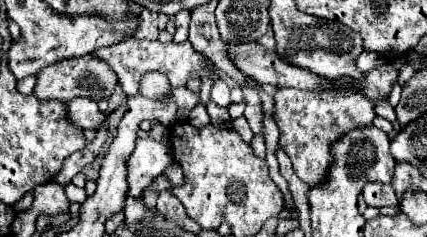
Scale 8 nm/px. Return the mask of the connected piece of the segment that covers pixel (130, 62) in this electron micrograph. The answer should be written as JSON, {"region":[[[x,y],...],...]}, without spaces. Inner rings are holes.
{"region":[[[126,39],[126,41],[120,41],[116,45],[110,45],[110,47],[100,47],[94,51],[96,57],[100,57],[102,61],[106,61],[114,71],[116,75],[120,77],[120,85],[124,89],[126,95],[130,97],[136,97],[136,93],[140,93],[140,81],[144,79],[144,73],[150,73],[150,71],[160,71],[164,73],[170,83],[174,87],[186,87],[188,79],[190,77],[204,77],[204,75],[210,75],[212,77],[212,93],[210,93],[210,99],[216,103],[216,105],[230,105],[230,87],[228,83],[220,77],[218,69],[214,67],[214,63],[204,57],[202,53],[198,53],[190,41],[186,43],[168,43],[168,45],[162,45],[160,41],[148,41],[148,39]]]}

